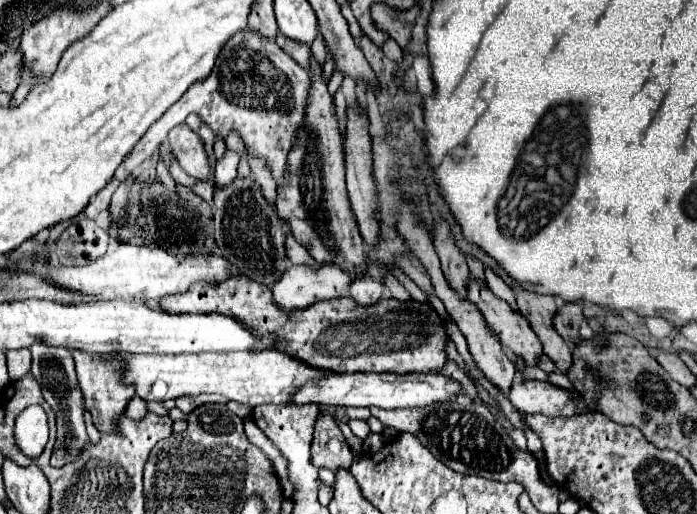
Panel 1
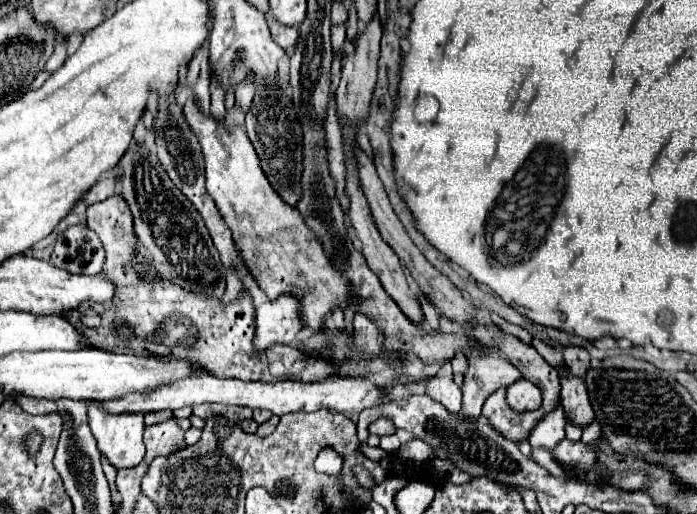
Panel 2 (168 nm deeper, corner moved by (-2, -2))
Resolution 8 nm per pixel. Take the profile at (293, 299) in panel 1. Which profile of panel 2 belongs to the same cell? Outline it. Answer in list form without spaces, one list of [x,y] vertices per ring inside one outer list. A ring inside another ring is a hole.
[[[292,294],[260,304],[256,310],[256,348],[268,348],[280,342],[290,344],[304,326],[300,314],[302,302]]]

